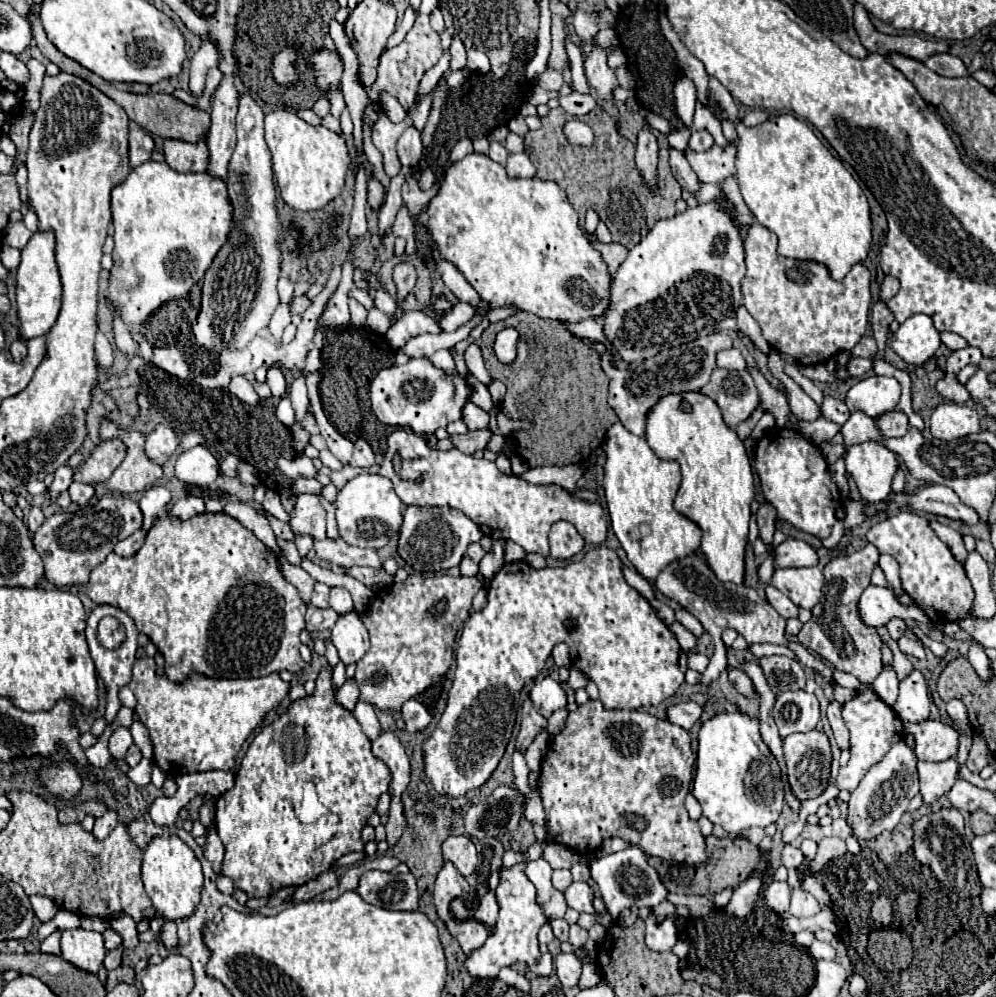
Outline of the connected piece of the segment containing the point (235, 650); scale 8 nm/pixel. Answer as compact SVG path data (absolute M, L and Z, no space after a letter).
M165 512L163 518L155 518L145 544L135 556L121 558L113 552L91 572L87 594L95 604L119 606L133 618L137 630L147 634L157 652L163 654L165 674L171 682L183 682L191 674L235 680L261 678L281 670L299 672L305 668L299 656L299 634L305 628L307 606L297 588L281 576L277 556L269 552L251 530L227 514L205 512L181 520Z

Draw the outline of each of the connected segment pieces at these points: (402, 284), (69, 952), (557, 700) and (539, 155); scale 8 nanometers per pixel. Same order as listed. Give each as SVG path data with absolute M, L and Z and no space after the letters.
M401 260L397 262L397 266L393 268L393 280L397 284L397 294L401 298L405 298L413 286L415 286L415 280L417 280L417 270L415 266L409 262L409 260Z
M75 928L75 930L65 930L63 938L61 938L61 956L91 974L97 974L97 970L103 964L105 958L105 938L99 932L93 930L83 930L83 928Z
M551 676L537 680L529 692L529 698L533 702L533 708L545 718L549 718L555 710L567 706L567 692Z
M561 106L549 110L549 114L541 118L541 128L529 130L523 140L525 152L537 168L537 176L541 180L555 180L561 188L565 186L569 204L579 214L579 224L583 224L585 210L593 208L599 214L601 222L605 222L605 226L609 228L613 242L631 246L637 244L641 240L641 234L649 232L655 222L675 216L675 200L681 198L683 188L671 172L667 148L659 150L659 192L651 196L645 180L635 168L635 144L617 132L613 118L601 106L579 118L587 122L595 134L595 142L587 148L573 146L563 136L563 124L571 120L565 114L567 112Z

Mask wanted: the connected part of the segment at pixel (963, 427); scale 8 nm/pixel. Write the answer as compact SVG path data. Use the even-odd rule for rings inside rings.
M943 402L933 410L929 427L933 438L939 440L965 438L973 432L979 432L979 416L965 404Z

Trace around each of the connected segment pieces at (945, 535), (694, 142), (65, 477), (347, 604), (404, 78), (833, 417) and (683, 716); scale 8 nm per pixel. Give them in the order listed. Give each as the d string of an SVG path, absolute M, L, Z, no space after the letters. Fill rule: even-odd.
M931 520L929 526L931 526L931 528L935 530L935 534L937 534L937 536L939 536L939 538L941 538L949 548L951 548L953 556L963 564L965 558L967 558L967 550L965 550L965 546L963 546L961 534L959 534L957 530L953 530L953 528L949 528L949 526L937 522L937 520Z
M697 130L691 134L691 140L689 140L689 148L695 148L695 150L709 150L713 146L713 136L707 132L707 130Z
M69 466L57 468L57 470L55 470L55 480L53 480L53 484L47 488L49 494L51 494L51 496L59 496L63 490L67 490L69 484L71 484L71 476L73 476L73 468L69 468Z
M331 588L329 606L331 606L337 614L353 612L353 600L351 600L351 594L349 594L345 588Z
M419 14L417 20L415 20L415 26L407 32L405 40L399 46L387 50L381 56L381 62L379 62L379 68L377 68L377 80L367 88L369 98L373 102L379 102L379 92L385 90L391 96L395 96L405 110L411 108L413 102L415 102L415 92L417 92L417 86L419 86L419 80L421 80L423 72L433 68L439 62L441 54L443 54L443 50L441 50L439 34L435 30L431 30L429 16Z
M825 395L823 398L821 414L823 414L827 420L835 422L835 424L845 424L845 420L849 418L847 406L845 406L841 400L835 400L835 398L830 395Z
M685 702L685 704L675 704L669 708L669 720L673 724L683 726L685 730L689 730L699 718L701 718L703 708L695 702Z

